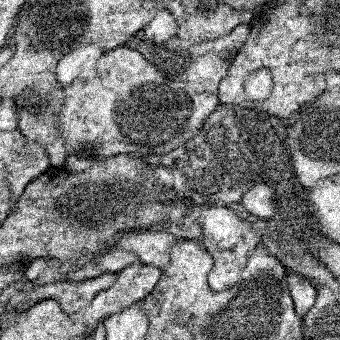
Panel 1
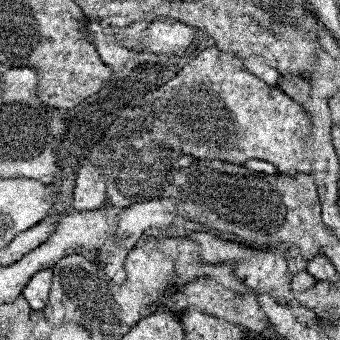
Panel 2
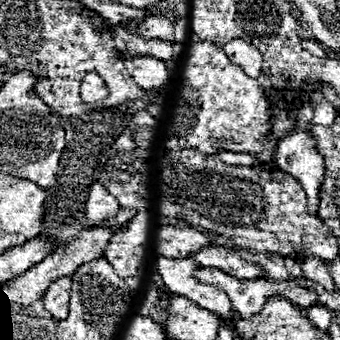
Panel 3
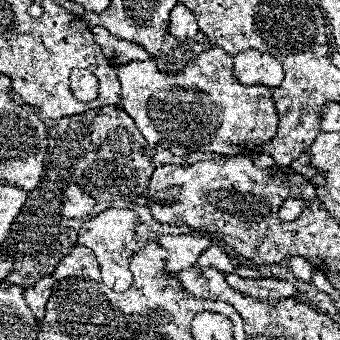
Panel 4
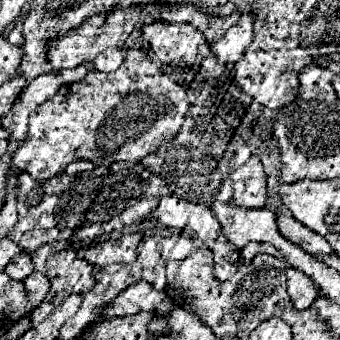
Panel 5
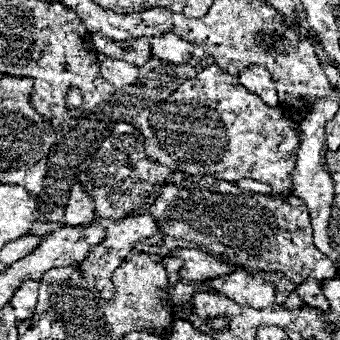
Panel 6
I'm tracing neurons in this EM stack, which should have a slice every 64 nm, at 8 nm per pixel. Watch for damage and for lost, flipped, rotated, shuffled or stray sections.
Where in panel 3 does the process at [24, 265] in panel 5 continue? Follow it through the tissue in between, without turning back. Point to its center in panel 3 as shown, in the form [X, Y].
[314, 270]

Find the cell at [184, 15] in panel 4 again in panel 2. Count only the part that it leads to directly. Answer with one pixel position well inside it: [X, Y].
[168, 36]

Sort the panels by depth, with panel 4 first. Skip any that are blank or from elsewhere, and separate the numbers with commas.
4, 1, 3, 6, 2, 5

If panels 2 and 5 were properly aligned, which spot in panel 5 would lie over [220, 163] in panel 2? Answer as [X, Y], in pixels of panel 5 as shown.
[119, 163]

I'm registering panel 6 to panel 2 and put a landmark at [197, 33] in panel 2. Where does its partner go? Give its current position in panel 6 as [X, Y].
[198, 51]

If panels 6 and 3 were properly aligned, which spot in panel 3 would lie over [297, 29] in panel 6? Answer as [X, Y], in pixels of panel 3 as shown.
[274, 1]

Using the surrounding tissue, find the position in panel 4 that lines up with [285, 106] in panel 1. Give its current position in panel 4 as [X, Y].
[54, 106]

